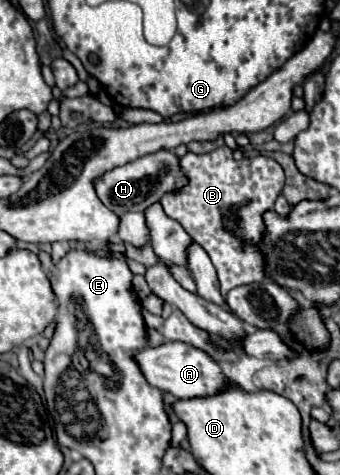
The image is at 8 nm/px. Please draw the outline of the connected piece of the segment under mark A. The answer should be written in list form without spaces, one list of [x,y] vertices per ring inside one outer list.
[[[165,343],[161,347],[145,347],[141,353],[137,353],[137,363],[141,365],[141,371],[145,379],[161,389],[164,394],[171,393],[179,399],[195,399],[195,397],[211,397],[229,387],[229,379],[223,375],[223,369],[219,363],[205,351],[187,345],[187,343]]]

